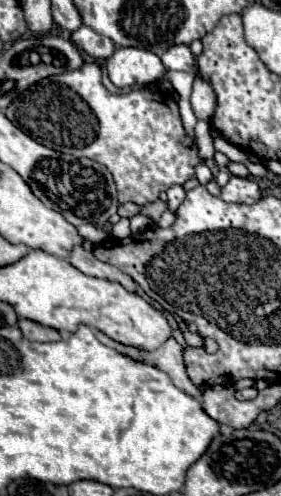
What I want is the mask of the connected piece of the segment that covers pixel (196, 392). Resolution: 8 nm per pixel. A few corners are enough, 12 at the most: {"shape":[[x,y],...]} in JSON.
{"shape":[[94,331],[100,343],[134,361],[168,373],[176,387],[194,399],[202,391],[188,379],[182,347],[170,339],[146,353]]}

